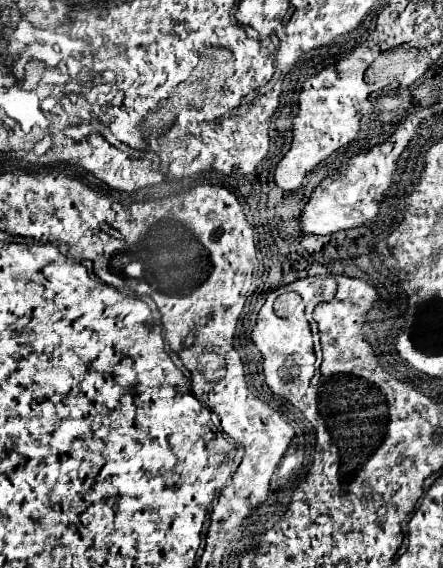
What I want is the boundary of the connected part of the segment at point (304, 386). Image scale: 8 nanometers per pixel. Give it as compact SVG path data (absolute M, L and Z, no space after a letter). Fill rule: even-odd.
M285 287L269 293L265 305L261 307L261 311L257 315L257 325L251 331L251 339L263 357L263 373L265 373L267 387L273 393L277 393L279 397L291 401L297 409L301 409L309 403L309 399L315 399L313 395L317 393L317 391L313 391L313 385L311 385L311 379L315 375L313 337L311 337L309 323L305 319L291 321L291 319L283 319L283 317L275 315L275 311L273 311L275 299L283 293L285 293Z

